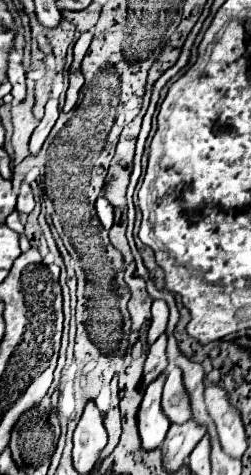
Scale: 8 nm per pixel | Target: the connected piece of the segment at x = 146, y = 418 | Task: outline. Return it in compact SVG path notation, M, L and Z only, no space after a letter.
M161 373L155 381L151 381L145 389L145 397L139 409L139 435L145 449L157 449L169 429L169 419L161 409L161 393L163 393L165 373Z

